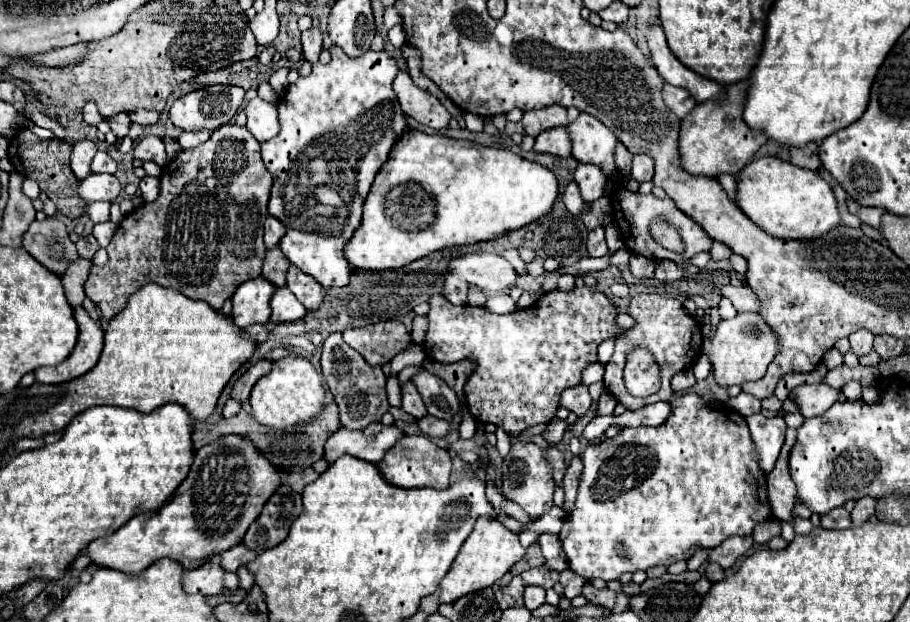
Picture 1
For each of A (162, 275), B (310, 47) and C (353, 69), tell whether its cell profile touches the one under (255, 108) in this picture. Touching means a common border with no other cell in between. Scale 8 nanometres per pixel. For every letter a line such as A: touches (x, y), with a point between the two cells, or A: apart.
A: touches (252, 135)
B: apart
C: touches (278, 123)

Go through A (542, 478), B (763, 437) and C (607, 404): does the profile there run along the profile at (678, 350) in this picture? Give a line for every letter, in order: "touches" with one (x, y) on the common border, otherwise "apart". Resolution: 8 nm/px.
A: apart
B: apart
C: touches (612, 395)

